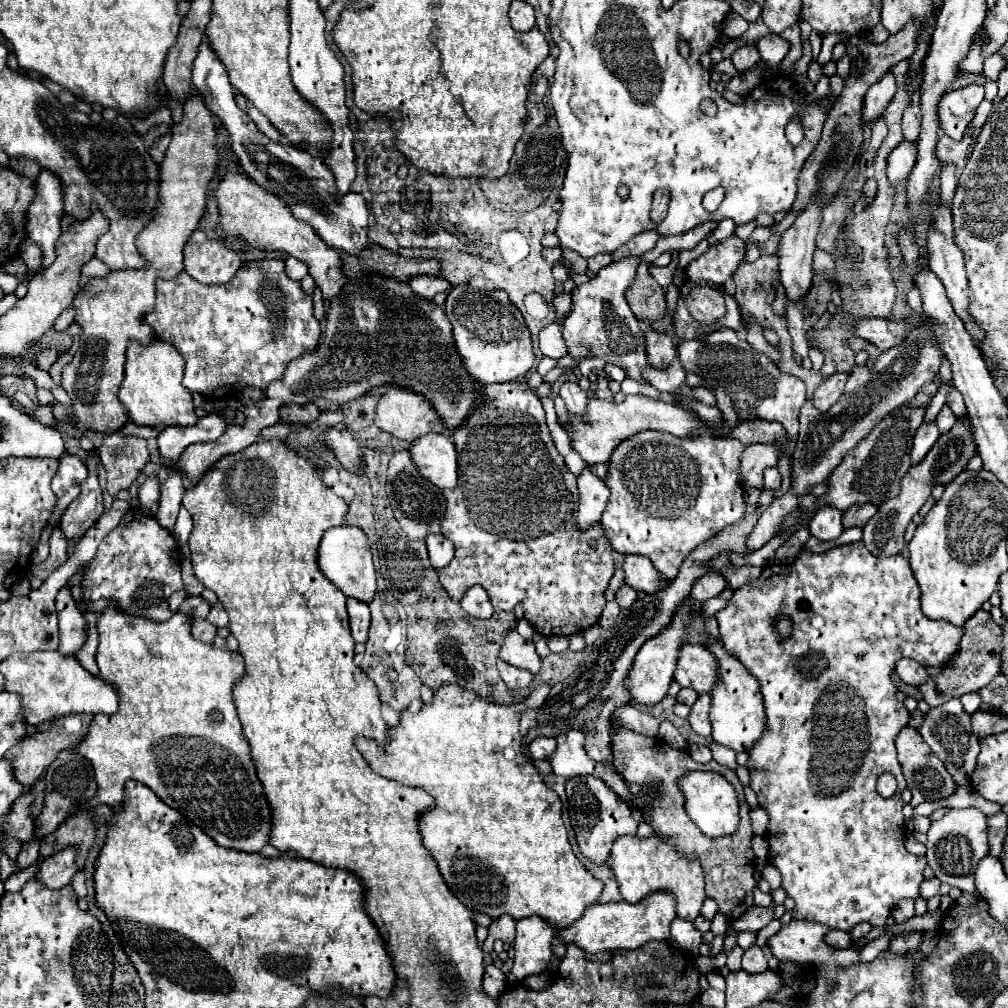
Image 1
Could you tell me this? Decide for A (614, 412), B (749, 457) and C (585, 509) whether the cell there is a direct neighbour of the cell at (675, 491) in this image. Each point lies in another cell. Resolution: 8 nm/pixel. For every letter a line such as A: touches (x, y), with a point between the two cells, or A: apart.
A: touches (655, 430)
B: touches (739, 470)
C: touches (608, 499)

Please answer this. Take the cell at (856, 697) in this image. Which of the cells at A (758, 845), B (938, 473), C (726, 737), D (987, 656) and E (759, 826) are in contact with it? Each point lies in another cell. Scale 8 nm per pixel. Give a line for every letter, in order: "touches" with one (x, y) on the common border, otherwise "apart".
A: touches (768, 846)
B: touches (879, 556)
C: touches (759, 689)
D: touches (957, 647)
E: touches (768, 818)

